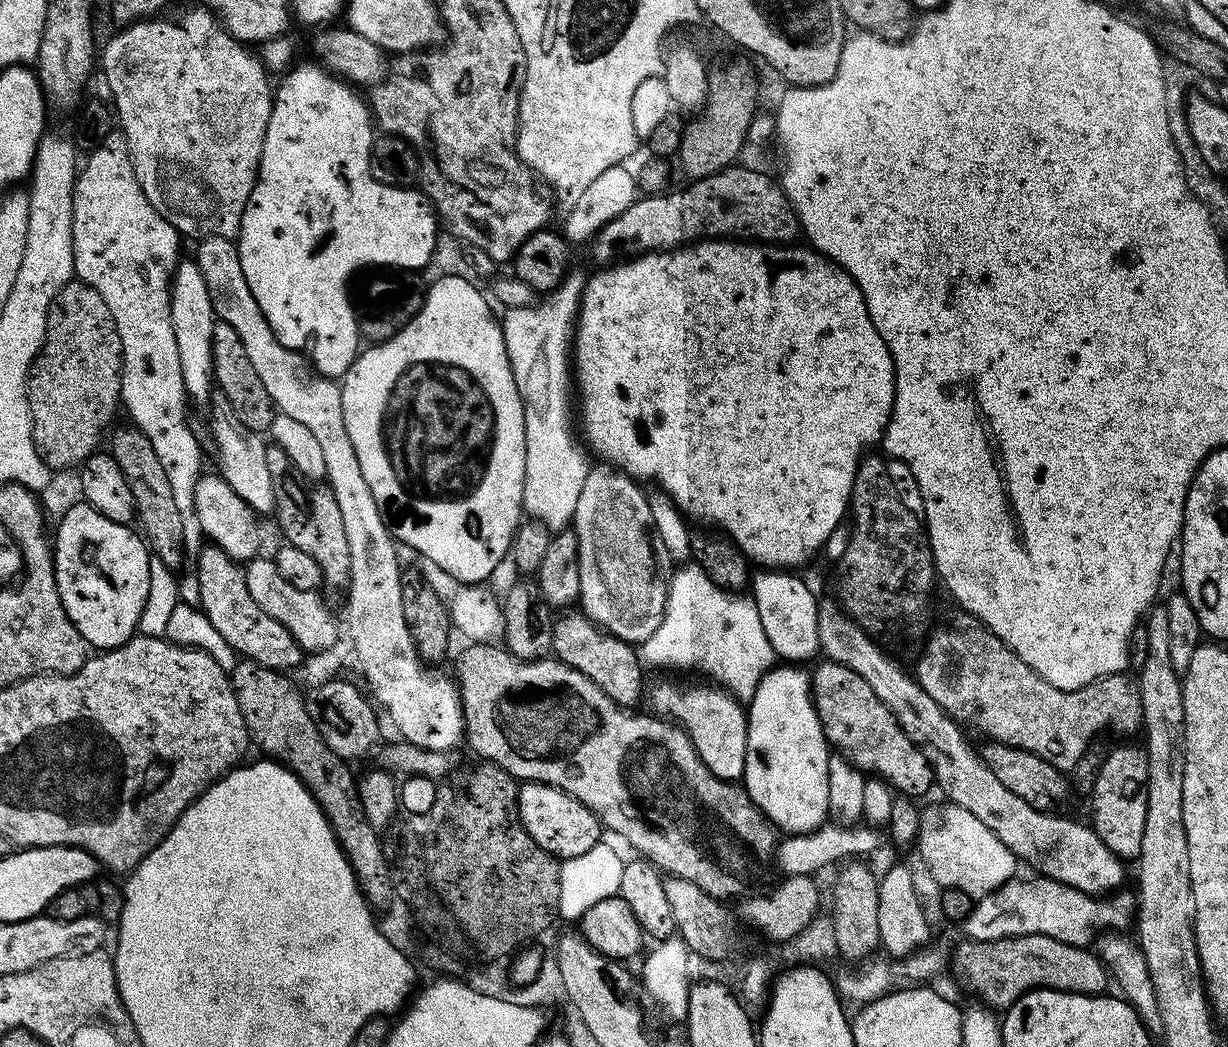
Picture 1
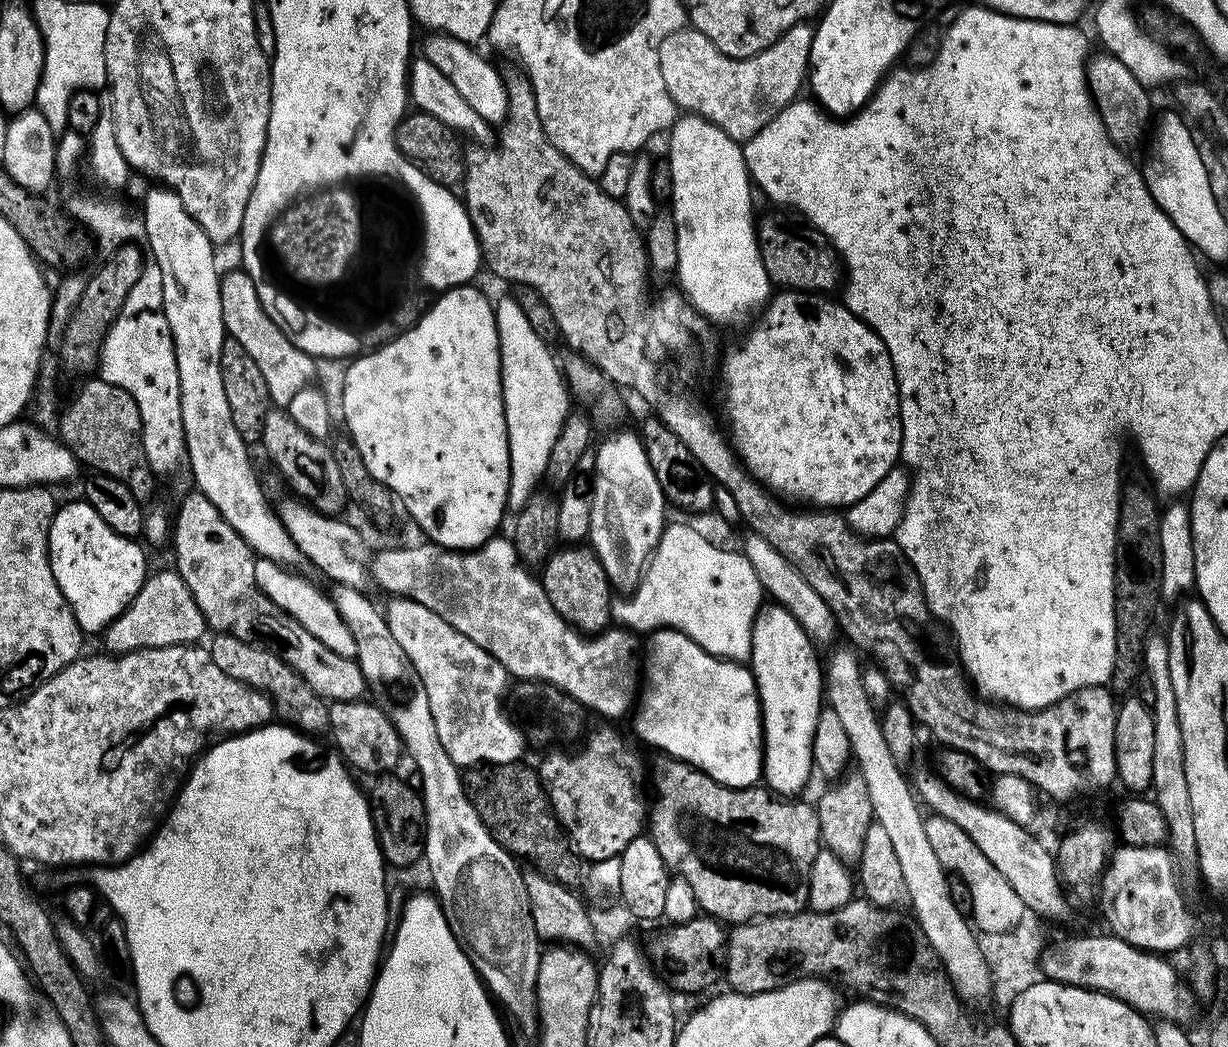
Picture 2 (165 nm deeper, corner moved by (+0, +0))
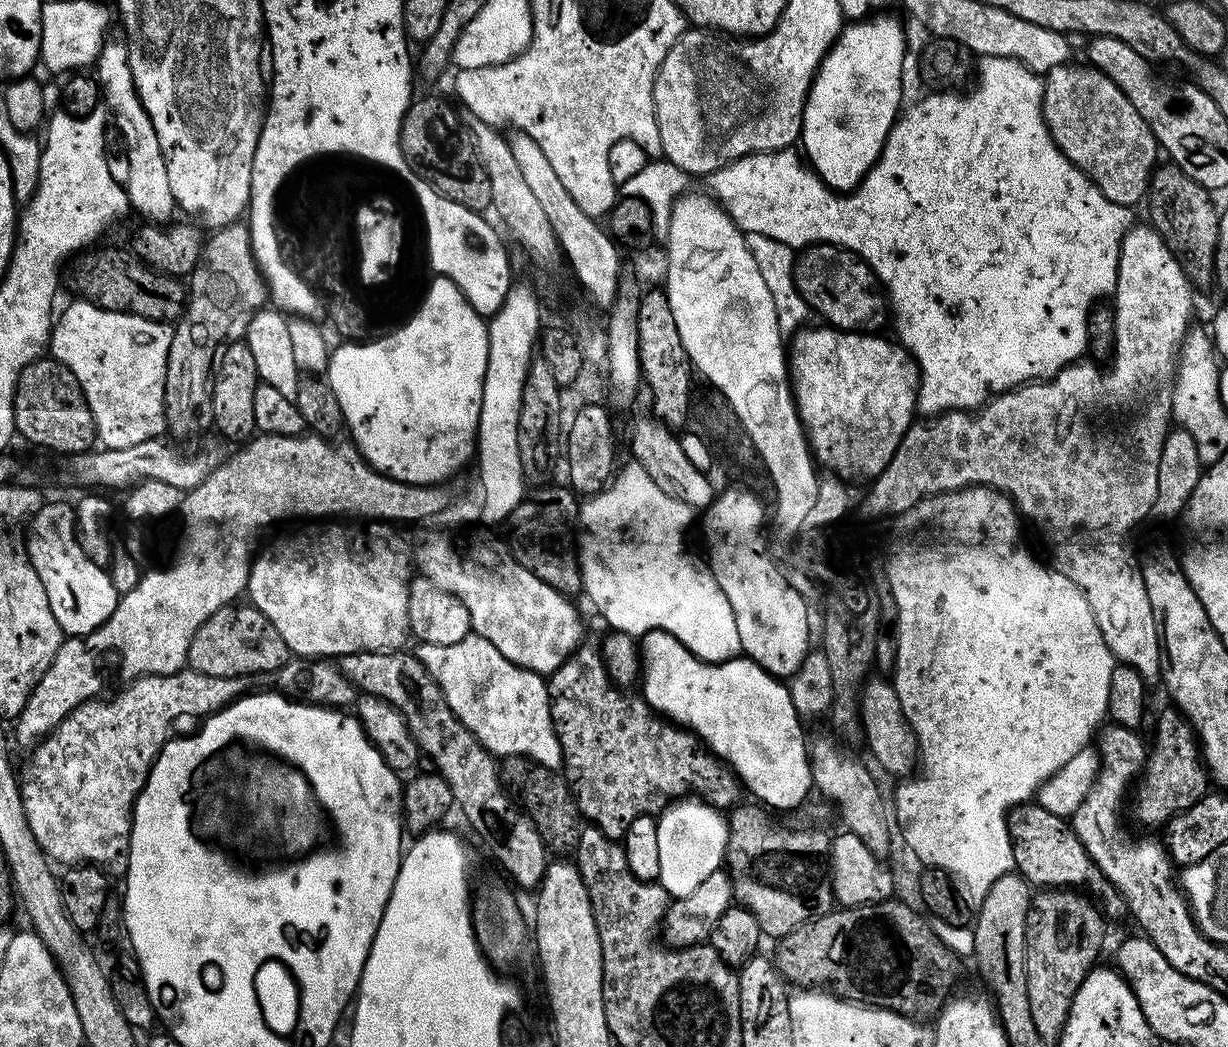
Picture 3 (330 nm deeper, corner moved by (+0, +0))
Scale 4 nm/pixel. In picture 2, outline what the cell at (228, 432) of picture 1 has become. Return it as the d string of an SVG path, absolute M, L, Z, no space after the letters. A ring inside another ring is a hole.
M295 499L288 500L281 508L278 508L278 517L283 522L285 530L291 534L292 540L298 546L301 557L305 561L309 560L318 571L324 576L329 576L332 582L336 584L345 584L351 588L358 588L361 590L367 589L367 584L370 584L370 551L364 545L364 540L360 537L360 532L352 524L347 524L344 520L336 520L340 518L333 518L328 514L321 514L311 507L302 506L299 508L295 504Z

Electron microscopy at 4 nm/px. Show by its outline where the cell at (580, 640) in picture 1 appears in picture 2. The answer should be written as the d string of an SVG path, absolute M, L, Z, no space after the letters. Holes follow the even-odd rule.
M557 547L539 569L538 579L546 598L550 598L550 606L577 632L599 634L609 627L614 616L614 589L591 547Z

